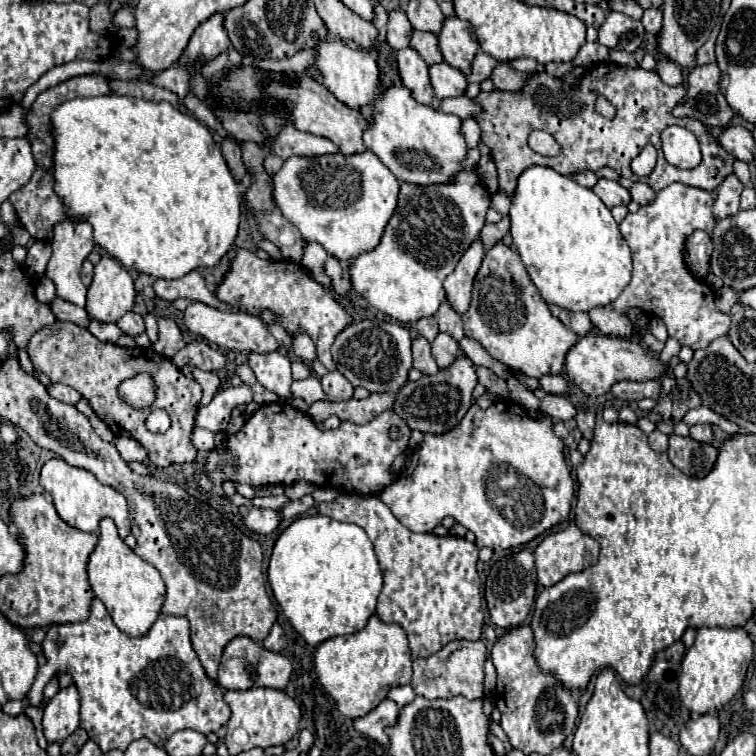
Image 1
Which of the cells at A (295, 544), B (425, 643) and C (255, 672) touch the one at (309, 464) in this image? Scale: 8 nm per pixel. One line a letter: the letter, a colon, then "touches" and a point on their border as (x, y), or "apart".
A: apart
B: touches (358, 493)
C: apart

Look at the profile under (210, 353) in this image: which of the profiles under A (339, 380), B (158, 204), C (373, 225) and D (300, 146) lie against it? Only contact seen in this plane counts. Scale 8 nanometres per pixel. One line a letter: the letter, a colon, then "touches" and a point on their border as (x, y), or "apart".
A: apart
B: apart
C: apart
D: apart

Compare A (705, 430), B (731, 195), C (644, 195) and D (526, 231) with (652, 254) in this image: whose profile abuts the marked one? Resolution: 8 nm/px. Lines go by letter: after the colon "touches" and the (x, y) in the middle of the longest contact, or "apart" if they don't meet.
A: apart
B: touches (711, 208)
C: touches (650, 202)
D: touches (631, 261)

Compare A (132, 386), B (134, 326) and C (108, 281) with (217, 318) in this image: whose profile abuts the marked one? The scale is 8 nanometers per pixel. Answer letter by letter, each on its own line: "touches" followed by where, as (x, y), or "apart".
A: apart
B: apart
C: apart

